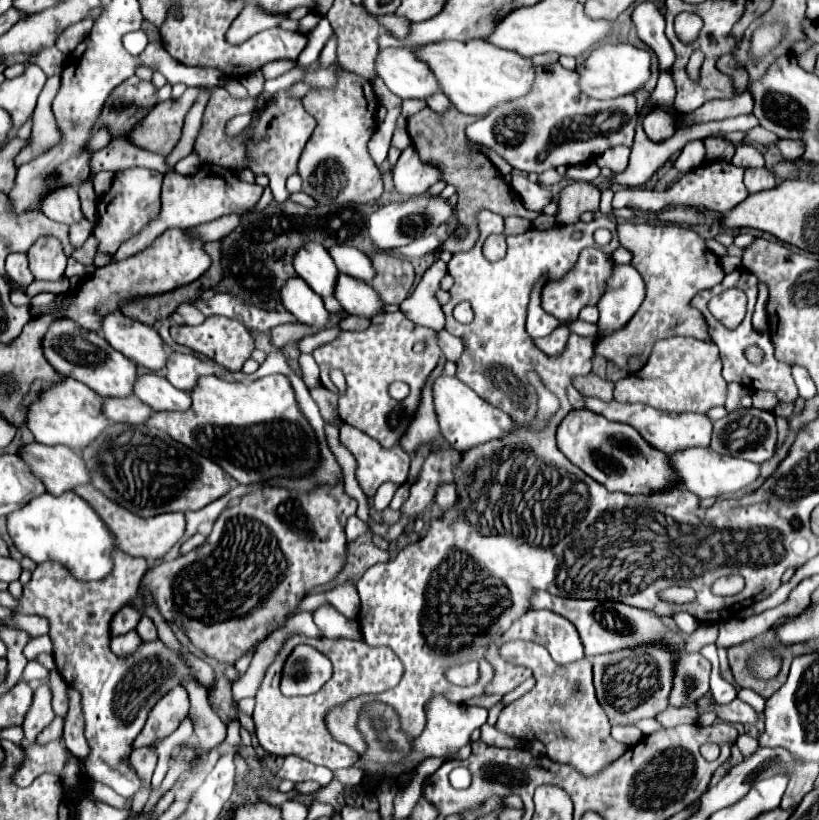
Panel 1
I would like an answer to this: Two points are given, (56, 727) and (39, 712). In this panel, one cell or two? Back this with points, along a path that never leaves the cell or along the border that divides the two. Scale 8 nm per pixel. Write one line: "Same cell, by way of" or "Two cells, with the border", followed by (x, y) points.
Two cells, with the border (36, 741), (37, 736), (54, 720), (54, 717), (56, 715)

